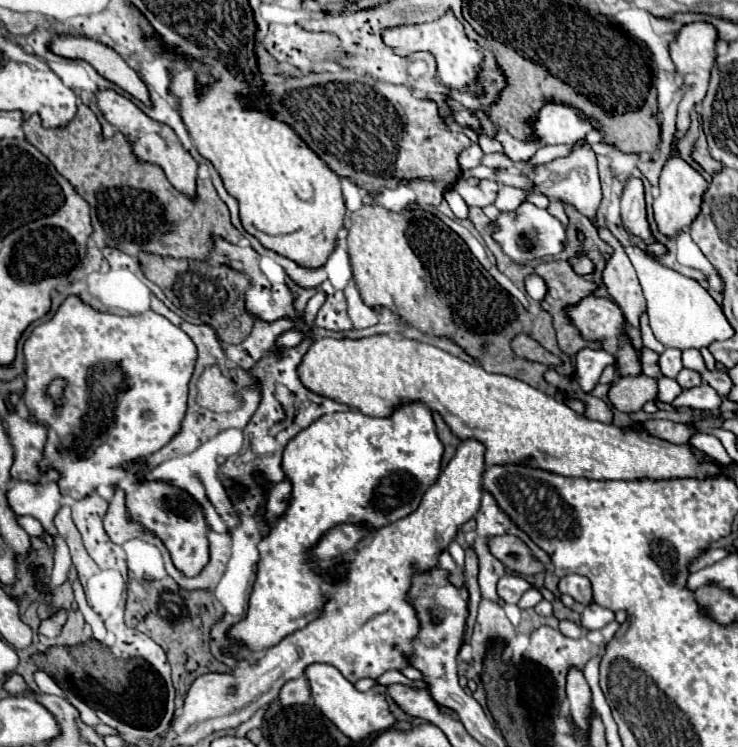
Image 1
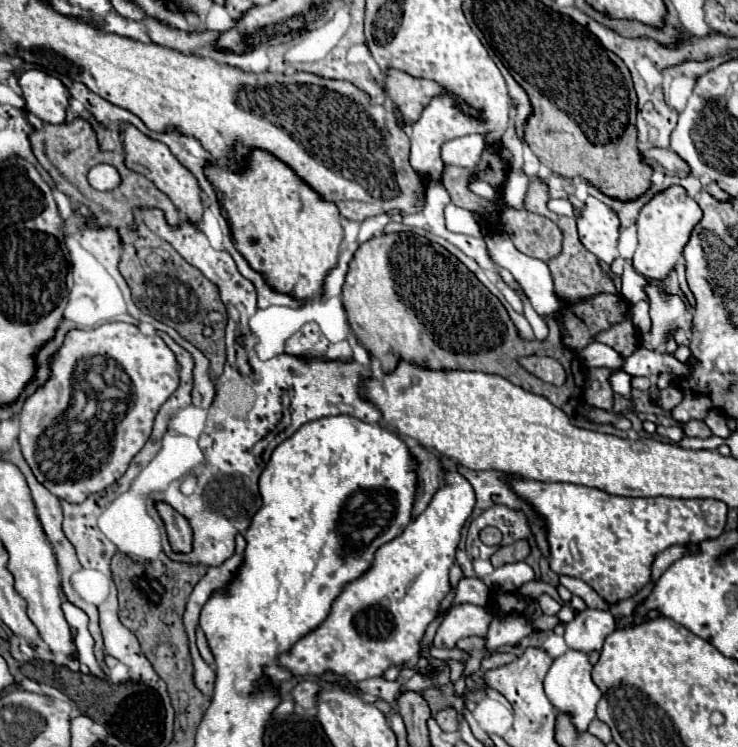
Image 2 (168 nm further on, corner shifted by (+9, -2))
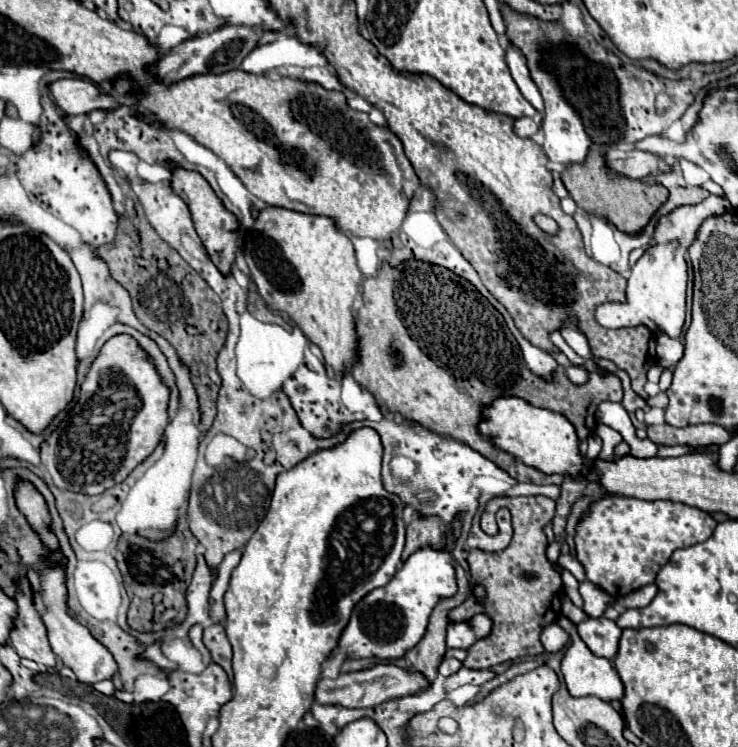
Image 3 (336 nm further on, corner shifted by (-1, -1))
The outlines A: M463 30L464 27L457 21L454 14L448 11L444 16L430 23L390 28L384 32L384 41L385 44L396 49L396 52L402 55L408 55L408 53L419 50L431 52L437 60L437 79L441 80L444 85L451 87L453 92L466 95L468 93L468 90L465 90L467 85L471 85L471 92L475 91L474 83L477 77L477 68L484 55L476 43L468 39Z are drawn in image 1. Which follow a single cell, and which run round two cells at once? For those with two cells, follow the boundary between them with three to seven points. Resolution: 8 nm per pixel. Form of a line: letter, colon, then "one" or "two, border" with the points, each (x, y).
A: one

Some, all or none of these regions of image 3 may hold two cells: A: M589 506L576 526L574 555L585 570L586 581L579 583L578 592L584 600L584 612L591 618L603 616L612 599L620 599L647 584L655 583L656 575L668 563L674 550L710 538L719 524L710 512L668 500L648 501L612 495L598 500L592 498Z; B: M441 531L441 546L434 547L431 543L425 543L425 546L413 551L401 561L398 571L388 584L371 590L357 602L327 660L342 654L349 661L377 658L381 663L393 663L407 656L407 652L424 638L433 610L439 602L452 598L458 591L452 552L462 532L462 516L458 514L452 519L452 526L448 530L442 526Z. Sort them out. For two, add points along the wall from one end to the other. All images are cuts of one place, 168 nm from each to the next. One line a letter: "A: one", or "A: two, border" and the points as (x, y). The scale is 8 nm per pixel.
A: two, border (586, 579), (598, 585), (612, 598)
B: one

